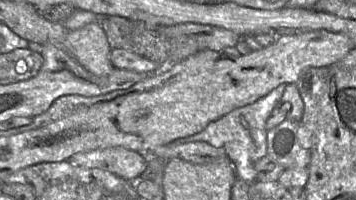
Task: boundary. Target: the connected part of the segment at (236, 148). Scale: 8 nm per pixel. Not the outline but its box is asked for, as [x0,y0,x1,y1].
[174,83,286,183]

